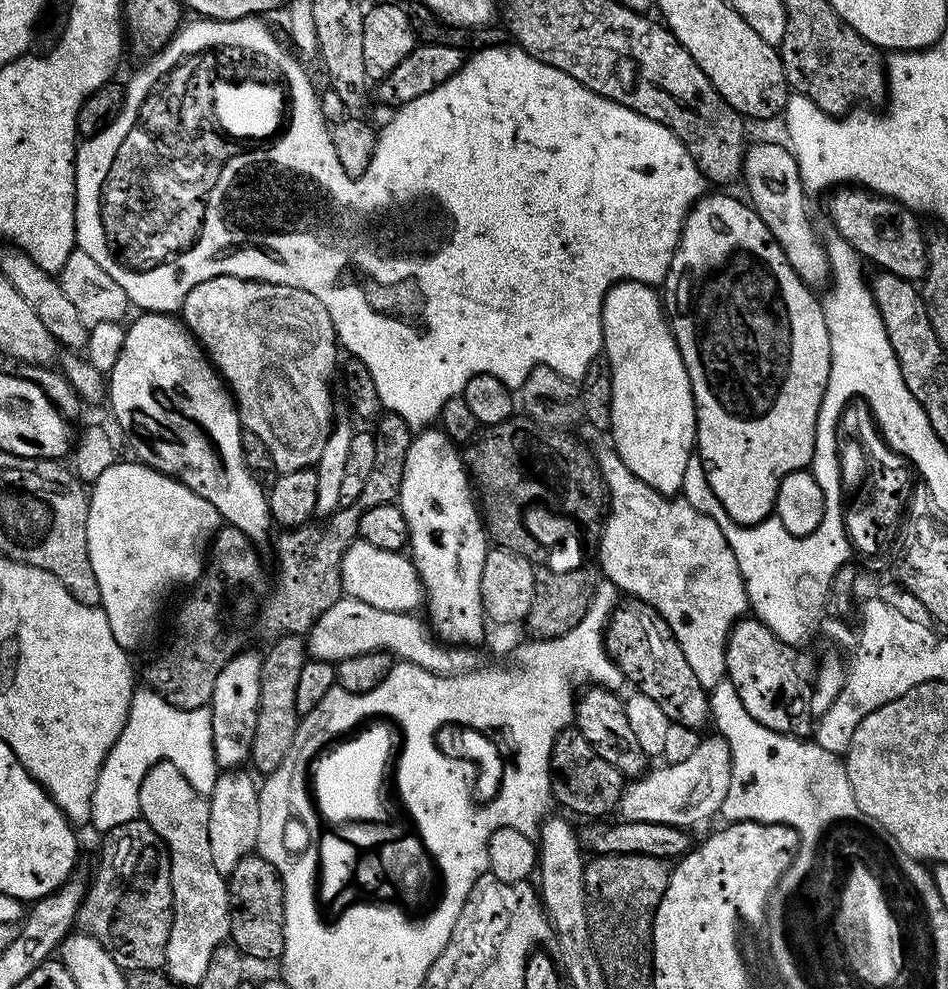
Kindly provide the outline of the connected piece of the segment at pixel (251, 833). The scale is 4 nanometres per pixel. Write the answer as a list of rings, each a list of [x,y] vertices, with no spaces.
[[[224,770],[214,782],[214,788],[208,800],[210,810],[210,854],[214,858],[214,866],[224,877],[242,862],[242,858],[253,855],[258,844],[258,822],[260,821],[260,789],[257,781],[252,781],[244,770]]]

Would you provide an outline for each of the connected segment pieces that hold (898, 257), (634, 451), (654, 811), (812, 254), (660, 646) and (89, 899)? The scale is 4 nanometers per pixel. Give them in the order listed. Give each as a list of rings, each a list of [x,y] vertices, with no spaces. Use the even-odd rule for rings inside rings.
[[[859,186],[837,187],[828,198],[828,212],[832,215],[835,233],[869,265],[877,264],[877,269],[903,280],[923,281],[928,269],[928,241],[926,232],[916,221],[919,220],[917,213],[889,196],[878,196]]]
[[[621,280],[620,283],[614,284],[608,289],[608,293],[603,298],[602,307],[598,312],[598,320],[604,323],[604,352],[608,355],[608,357],[606,357],[606,363],[612,370],[611,447],[622,458],[624,465],[626,465],[635,476],[642,478],[642,482],[646,482],[646,486],[658,490],[663,496],[675,497],[683,486],[686,462],[694,455],[694,449],[696,447],[696,403],[692,397],[692,387],[690,386],[690,378],[686,374],[684,359],[678,350],[676,340],[672,337],[672,330],[666,319],[661,293],[651,284],[643,284],[637,280]]]
[[[704,736],[700,745],[686,758],[686,762],[665,763],[664,768],[653,767],[644,775],[633,779],[620,795],[618,816],[620,820],[634,822],[658,822],[675,828],[691,829],[691,824],[700,824],[724,807],[724,799],[730,790],[732,755],[723,736]]]
[[[749,143],[745,147],[742,185],[748,191],[746,200],[758,218],[766,222],[770,234],[778,246],[782,246],[794,274],[798,274],[801,282],[809,286],[823,285],[830,276],[828,250],[812,229],[812,220],[808,217],[809,197],[800,177],[796,156],[791,148],[780,144]]]
[[[635,598],[625,601],[613,608],[604,629],[604,646],[609,656],[619,666],[625,681],[633,684],[635,691],[646,694],[646,698],[654,698],[673,724],[703,729],[703,724],[710,720],[709,693],[694,678],[694,670],[690,670],[690,662],[686,662],[686,654],[682,654],[682,646],[678,646],[670,626],[648,604]]]
[[[142,818],[118,825],[103,838],[96,877],[87,881],[79,927],[107,950],[119,968],[129,973],[163,969],[172,925],[168,849]]]

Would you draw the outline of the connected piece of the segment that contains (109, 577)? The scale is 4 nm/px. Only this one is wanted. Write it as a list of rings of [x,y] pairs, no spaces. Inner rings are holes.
[[[115,462],[91,485],[86,518],[86,546],[90,550],[90,566],[94,566],[94,578],[98,578],[99,607],[106,614],[106,622],[110,622],[114,642],[126,650],[138,647],[151,634],[171,592],[187,589],[199,581],[204,573],[206,553],[222,527],[218,510],[206,498],[149,464],[131,463]]]

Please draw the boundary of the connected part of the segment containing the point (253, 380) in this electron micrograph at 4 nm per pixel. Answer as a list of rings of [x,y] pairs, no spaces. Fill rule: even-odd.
[[[215,276],[206,282],[198,282],[186,294],[182,309],[182,320],[189,332],[196,337],[201,348],[204,349],[207,359],[211,361],[217,372],[220,373],[225,385],[230,389],[230,395],[235,403],[236,411],[240,413],[241,425],[248,432],[258,434],[266,446],[270,446],[272,455],[272,466],[277,473],[298,471],[303,468],[312,468],[322,458],[322,450],[326,450],[326,438],[332,432],[334,417],[332,417],[332,392],[328,389],[327,372],[331,370],[332,363],[336,360],[338,353],[338,341],[336,331],[330,322],[330,314],[310,294],[301,288],[286,286],[285,284],[271,284],[261,280],[247,280],[237,276]]]

